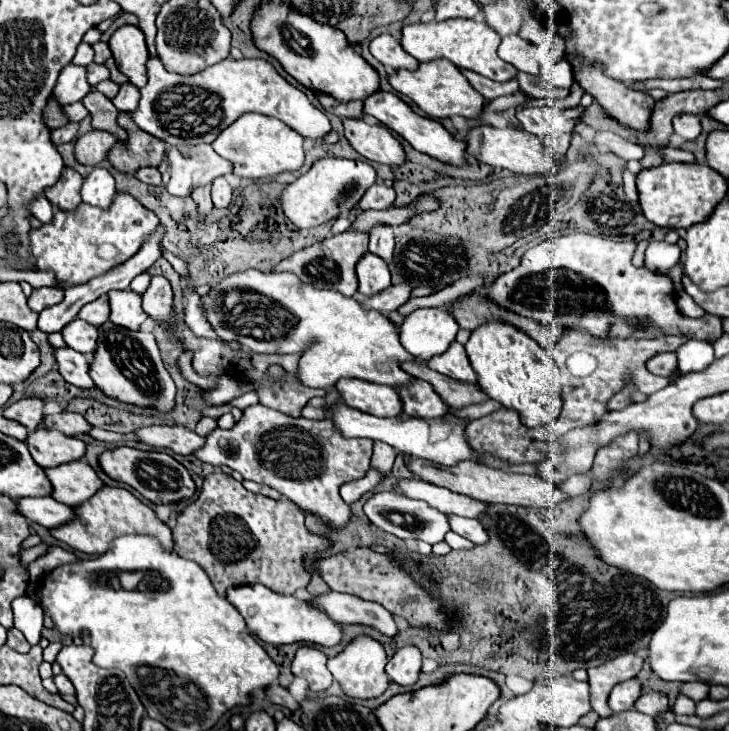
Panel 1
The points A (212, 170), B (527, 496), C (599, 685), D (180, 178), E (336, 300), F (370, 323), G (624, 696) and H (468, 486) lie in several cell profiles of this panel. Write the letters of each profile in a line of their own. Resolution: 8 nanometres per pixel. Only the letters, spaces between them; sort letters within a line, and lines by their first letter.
A D
B H
C
E F
G

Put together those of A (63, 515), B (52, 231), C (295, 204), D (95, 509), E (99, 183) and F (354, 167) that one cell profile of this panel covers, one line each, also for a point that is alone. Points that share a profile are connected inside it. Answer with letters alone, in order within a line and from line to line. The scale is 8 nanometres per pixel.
A
B
C F
D
E

